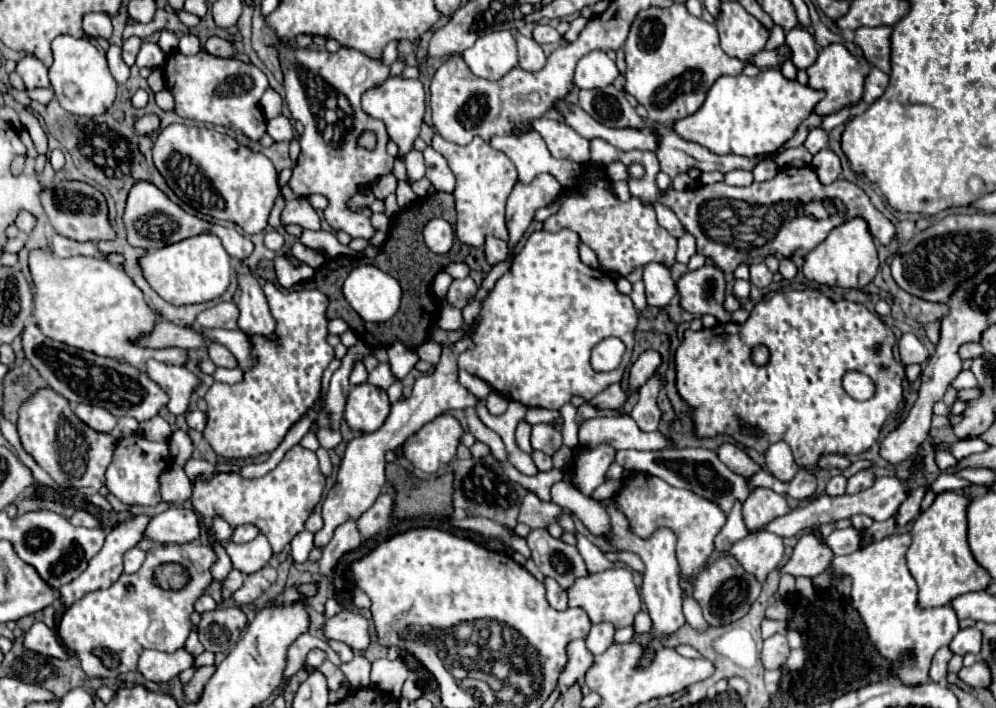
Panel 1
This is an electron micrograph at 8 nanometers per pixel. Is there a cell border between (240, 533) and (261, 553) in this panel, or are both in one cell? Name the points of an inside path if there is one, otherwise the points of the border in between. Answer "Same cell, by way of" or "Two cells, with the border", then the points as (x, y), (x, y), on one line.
Two cells, with the border (232, 542), (238, 544), (248, 543), (249, 541), (255, 539), (255, 537), (257, 537), (257, 535), (259, 535), (260, 532)

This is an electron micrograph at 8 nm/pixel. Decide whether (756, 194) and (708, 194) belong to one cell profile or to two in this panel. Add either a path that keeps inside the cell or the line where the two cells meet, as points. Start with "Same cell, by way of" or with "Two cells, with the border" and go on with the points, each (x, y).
Same cell, by way of (732, 193)

